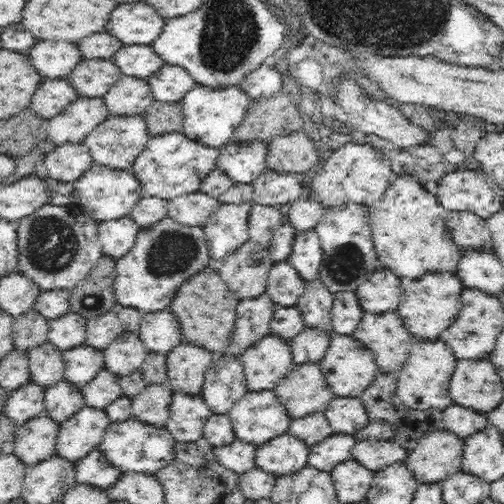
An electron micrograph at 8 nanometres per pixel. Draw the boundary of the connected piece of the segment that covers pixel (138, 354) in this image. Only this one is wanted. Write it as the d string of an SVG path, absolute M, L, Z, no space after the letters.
M124 332L104 350L105 370L117 378L139 371L148 352L139 333Z

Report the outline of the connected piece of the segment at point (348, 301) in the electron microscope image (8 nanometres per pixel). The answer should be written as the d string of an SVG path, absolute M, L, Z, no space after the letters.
M355 291L333 293L331 323L338 334L352 336L358 326L363 310L358 304Z

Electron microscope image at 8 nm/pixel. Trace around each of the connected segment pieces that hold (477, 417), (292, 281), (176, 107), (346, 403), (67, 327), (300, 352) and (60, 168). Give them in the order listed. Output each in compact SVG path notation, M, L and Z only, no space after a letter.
M453 403L443 412L443 423L444 430L465 439L482 432L488 426L488 418L484 414L478 414L476 410Z
M288 261L276 263L269 272L266 294L274 307L294 306L305 289L305 281Z
M154 101L153 104L140 115L146 123L150 137L181 130L183 113L180 103L166 104Z
M334 397L324 412L334 434L353 434L366 426L369 418L359 397Z
M74 311L49 321L48 342L61 353L85 344L87 319Z
M305 328L288 341L294 367L319 363L328 350L329 335L316 329Z
M83 143L64 144L40 158L48 169L49 178L61 183L74 183L94 163Z

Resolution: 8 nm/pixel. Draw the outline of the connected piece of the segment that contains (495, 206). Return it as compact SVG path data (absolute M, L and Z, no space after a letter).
M450 172L438 180L438 202L446 210L466 210L486 220L502 210L503 196L484 172Z

